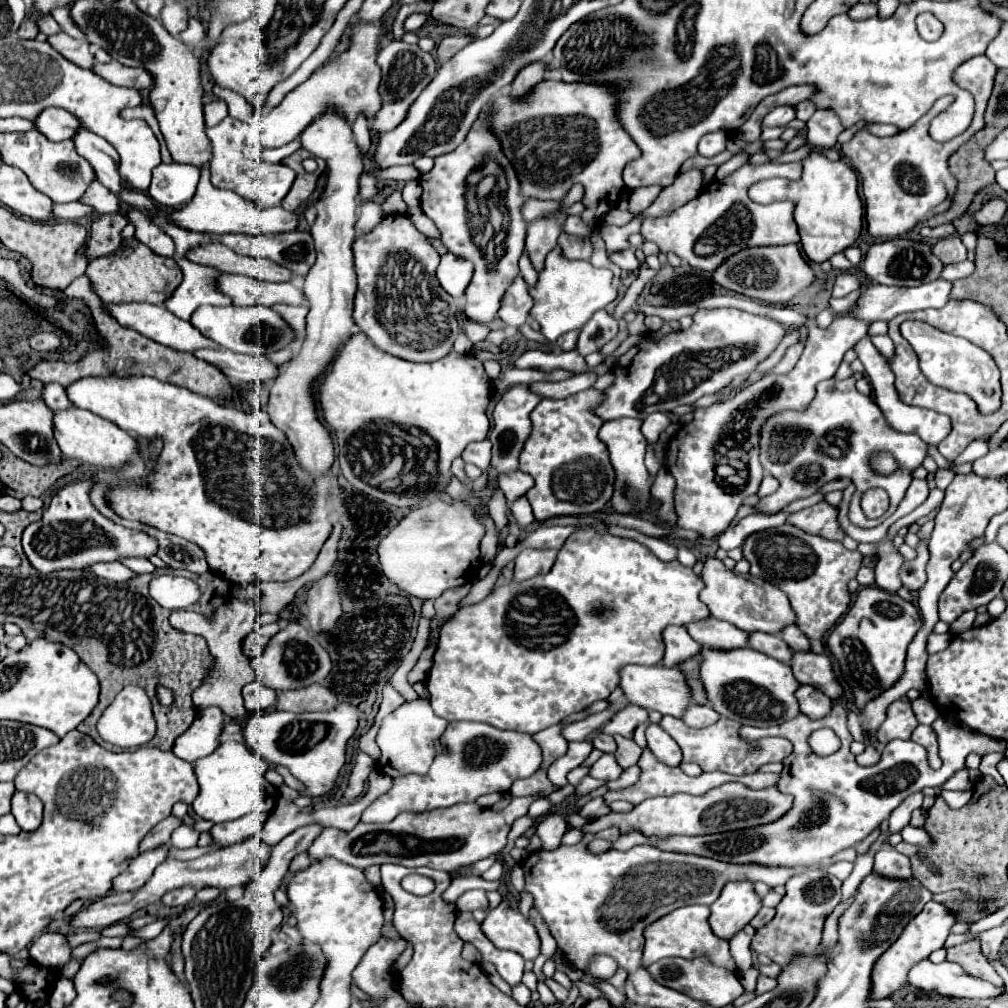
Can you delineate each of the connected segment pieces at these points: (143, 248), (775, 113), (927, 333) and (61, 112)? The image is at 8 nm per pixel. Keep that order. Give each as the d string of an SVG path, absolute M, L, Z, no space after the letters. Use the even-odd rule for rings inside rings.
M123 241L123 247L115 255L107 257L97 257L89 263L87 275L91 279L91 285L95 287L95 293L105 301L105 303L151 303L151 305L161 305L165 299L173 295L173 291L179 287L183 275L173 263L171 257L161 257L153 253L147 245L133 241L127 243Z
M779 105L763 119L763 125L777 127L777 125L787 125L793 119L795 119L795 109L791 105Z
M905 321L901 325L901 335L911 343L915 353L919 355L921 371L927 379L939 387L947 387L951 391L967 393L981 407L983 415L991 415L1001 407L1001 385L999 385L999 369L987 351L975 347L971 341L955 335L947 335L927 323L921 321Z
M47 109L43 111L37 121L35 121L37 129L47 135L47 139L51 141L65 141L65 139L71 139L79 129L81 129L81 121L79 117L71 115L69 111L65 109Z

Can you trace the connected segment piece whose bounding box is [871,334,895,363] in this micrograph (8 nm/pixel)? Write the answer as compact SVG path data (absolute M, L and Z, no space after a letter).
M887 334L877 335L873 336L871 341L879 350L879 353L881 353L881 355L883 355L883 357L885 357L889 363L891 363L891 360L895 355L895 345L891 338Z

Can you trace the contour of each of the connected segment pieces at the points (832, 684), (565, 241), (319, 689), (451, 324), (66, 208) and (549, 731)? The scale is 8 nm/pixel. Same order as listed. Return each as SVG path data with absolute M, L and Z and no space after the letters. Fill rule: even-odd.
M797 651L791 659L791 669L795 679L799 679L799 683L803 685L813 685L817 689L821 689L825 695L829 695L835 703L843 701L843 683L839 681L839 677L833 671L833 663L829 659L829 655L817 655L817 653L803 653Z
M561 233L559 247L567 259L589 259L593 253L593 245L589 237L577 237L569 233Z
M313 683L311 687L277 693L277 707L275 709L293 711L293 713L331 711L337 703L339 703L339 699L331 689L327 689L319 683Z
M387 215L369 233L357 235L351 249L359 283L353 319L359 329L375 343L375 347L407 361L435 361L447 355L453 349L453 341L459 333L457 307L453 297L439 287L435 277L441 257L431 245L431 239L419 233L407 215Z
M81 201L67 203L67 205L55 205L55 217L63 219L63 221L77 221L77 219L81 219L85 215L93 215L93 213L95 213L95 209Z
M553 725L535 733L533 739L539 743L543 751L543 767L549 767L555 759L559 759L559 755L563 755L563 751L567 751L567 741L561 735L559 725Z

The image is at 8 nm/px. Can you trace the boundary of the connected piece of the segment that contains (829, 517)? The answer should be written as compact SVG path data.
M827 501L811 505L803 511L793 513L787 523L803 529L803 531L813 531L813 535L823 535L827 539L839 539L841 543L845 543L847 549L857 549L859 543L855 539L851 539L849 535L845 535L845 531L839 527L837 523L837 513L839 509Z

